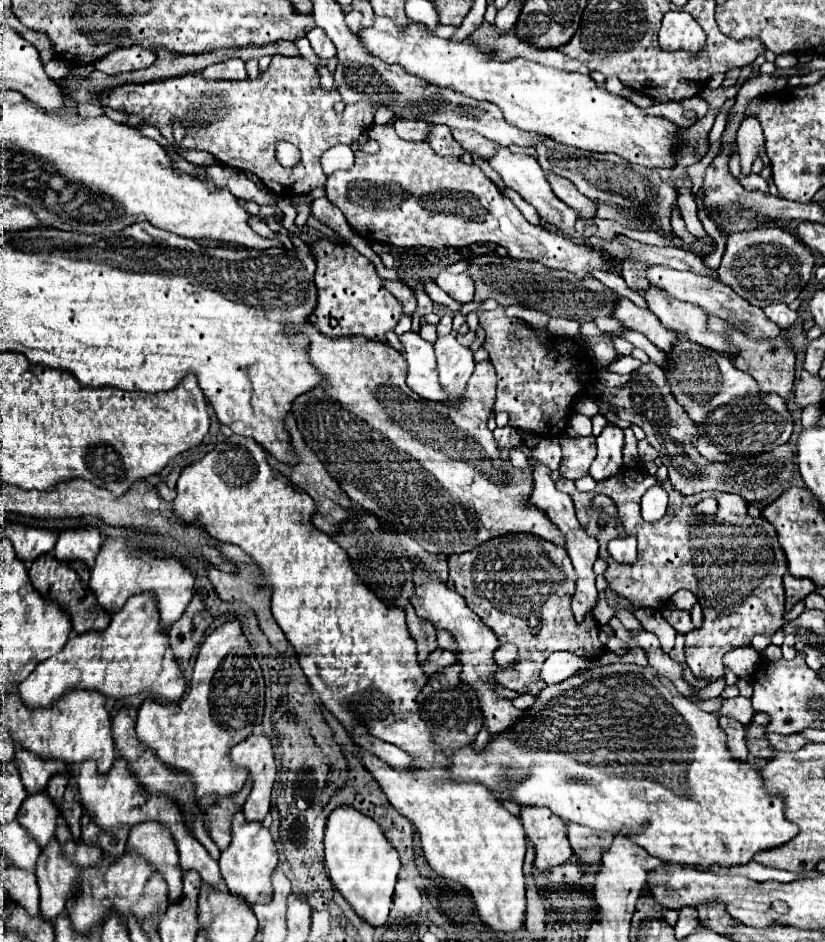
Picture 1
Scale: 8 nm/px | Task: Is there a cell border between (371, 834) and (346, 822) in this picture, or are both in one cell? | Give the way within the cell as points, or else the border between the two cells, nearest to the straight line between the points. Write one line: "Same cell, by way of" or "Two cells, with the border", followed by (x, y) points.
Same cell, by way of (354, 837)

